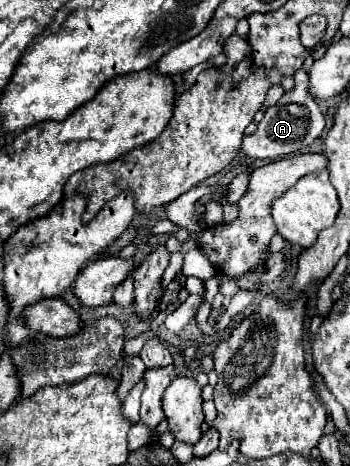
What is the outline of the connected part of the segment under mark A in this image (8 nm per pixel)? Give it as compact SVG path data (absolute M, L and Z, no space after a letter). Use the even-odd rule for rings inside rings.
M298 70L294 74L294 82L296 86L286 92L276 106L270 106L264 112L264 118L258 124L258 130L250 136L244 136L240 152L246 154L248 158L254 160L274 160L280 156L288 156L288 154L296 154L298 150L310 146L324 130L324 116L318 108L318 104L312 100L312 96L308 94L308 74L304 70Z

